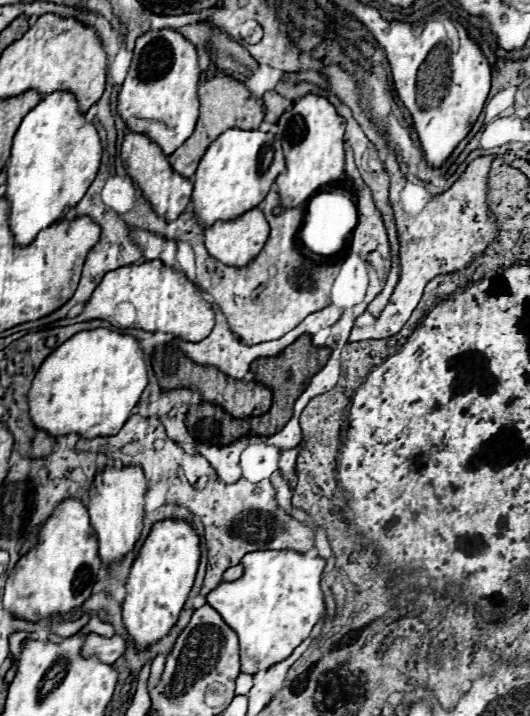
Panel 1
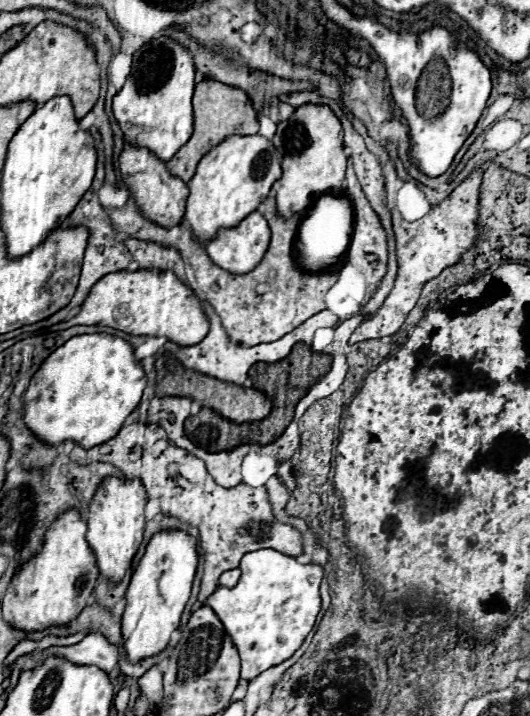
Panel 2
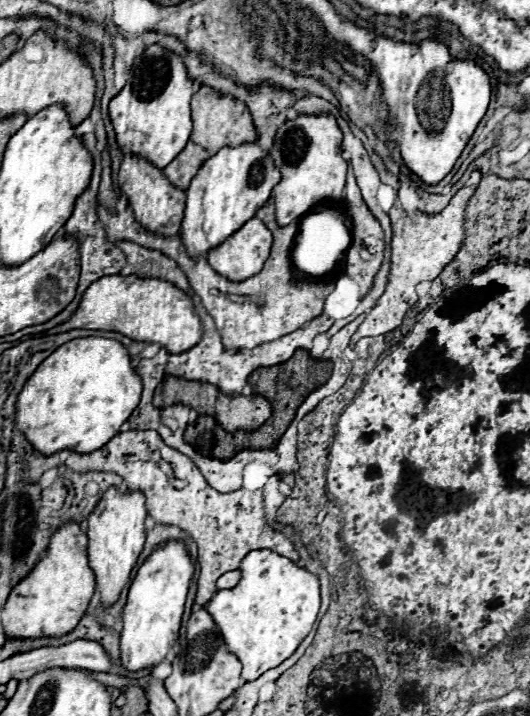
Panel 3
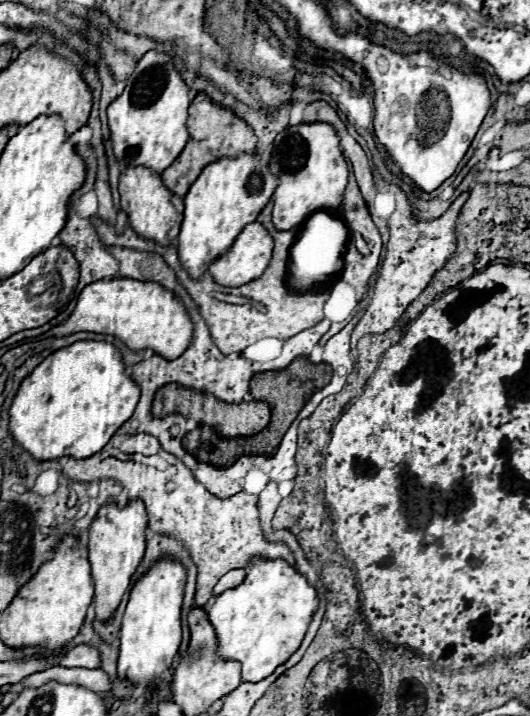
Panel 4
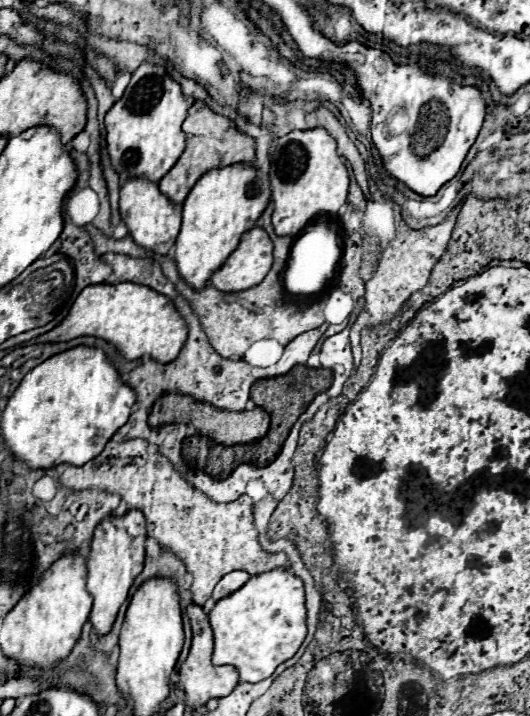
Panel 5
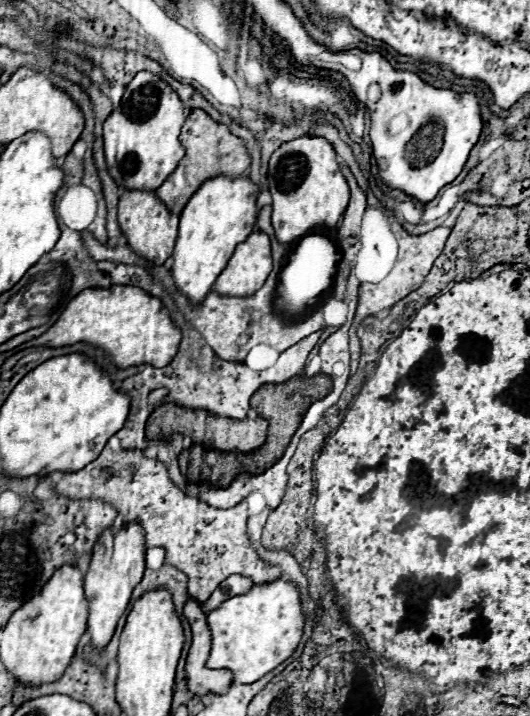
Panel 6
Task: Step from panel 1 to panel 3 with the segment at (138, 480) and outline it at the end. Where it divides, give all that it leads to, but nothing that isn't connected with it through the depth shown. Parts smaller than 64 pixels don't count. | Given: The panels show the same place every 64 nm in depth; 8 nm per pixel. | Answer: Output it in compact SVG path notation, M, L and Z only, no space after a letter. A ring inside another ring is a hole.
M110 488L102 500L96 504L90 520L88 520L88 560L90 568L96 574L96 588L100 592L100 604L104 608L112 606L122 588L126 586L132 568L138 562L138 556L144 548L146 532L144 532L144 520L146 520L146 504L142 492L128 492L120 494L116 488Z

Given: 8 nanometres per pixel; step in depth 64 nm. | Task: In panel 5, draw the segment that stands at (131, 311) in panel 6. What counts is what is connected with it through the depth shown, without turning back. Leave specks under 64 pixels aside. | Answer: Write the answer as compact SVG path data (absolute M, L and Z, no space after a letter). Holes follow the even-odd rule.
M94 284L84 288L68 310L66 318L50 332L38 336L38 342L68 342L80 336L94 336L112 344L124 360L150 356L158 364L176 360L188 330L170 300L152 288L140 284Z

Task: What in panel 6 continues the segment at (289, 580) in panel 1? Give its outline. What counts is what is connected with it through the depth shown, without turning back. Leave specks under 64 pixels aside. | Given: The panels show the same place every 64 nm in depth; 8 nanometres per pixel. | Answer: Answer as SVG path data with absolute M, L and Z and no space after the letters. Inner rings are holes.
M284 580L252 586L248 594L234 596L212 610L208 614L208 626L212 632L212 650L206 666L214 670L230 670L234 684L252 684L296 650L304 630L300 594L296 586Z

